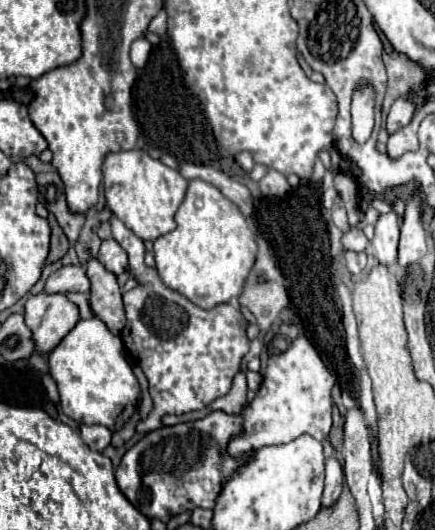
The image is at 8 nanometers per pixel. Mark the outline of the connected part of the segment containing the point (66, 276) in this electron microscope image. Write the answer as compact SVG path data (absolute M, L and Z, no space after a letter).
M74 265L60 267L46 279L44 293L68 293L68 291L80 291L80 293L90 291L90 281L82 267Z

